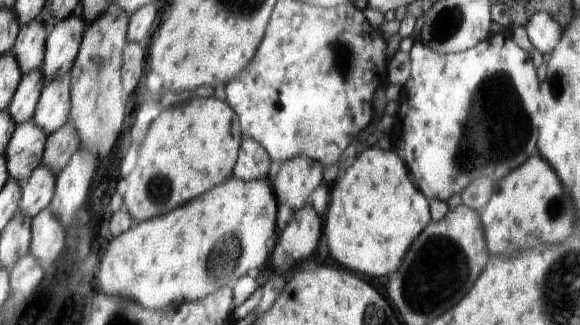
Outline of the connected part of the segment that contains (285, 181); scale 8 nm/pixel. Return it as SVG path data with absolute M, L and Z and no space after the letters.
M307 156L280 162L279 172L274 180L274 193L281 204L297 212L310 202L311 192L323 180L323 166Z

